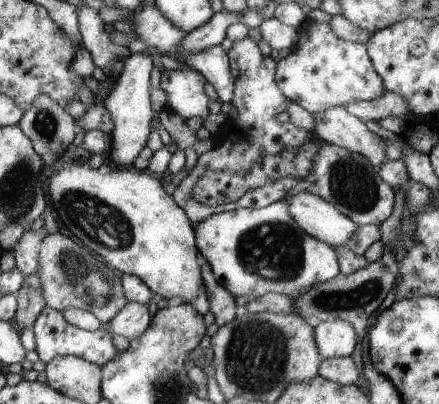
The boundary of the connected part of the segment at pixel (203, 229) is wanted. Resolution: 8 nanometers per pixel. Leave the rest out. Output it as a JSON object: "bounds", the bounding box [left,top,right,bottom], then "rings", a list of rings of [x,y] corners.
{"bounds":[195,200,340,299],"rings":[[[284,200],[261,209],[222,211],[195,225],[198,228],[197,244],[203,258],[210,265],[216,282],[235,299],[249,294],[257,299],[268,293],[298,298],[302,296],[302,292],[310,292],[310,288],[314,288],[316,284],[336,279],[340,274],[340,260],[336,249],[306,233],[290,213],[289,205]]]}

